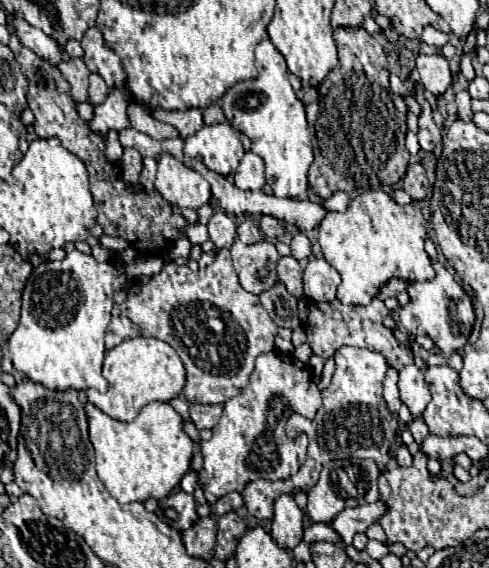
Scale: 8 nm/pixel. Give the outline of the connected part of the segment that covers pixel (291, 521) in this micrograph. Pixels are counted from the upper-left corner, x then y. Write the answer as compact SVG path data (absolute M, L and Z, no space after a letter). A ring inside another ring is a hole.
M282 494L274 502L274 516L272 516L272 538L276 544L282 548L294 548L302 542L302 522L304 522L304 512L302 508L294 502L292 494Z

